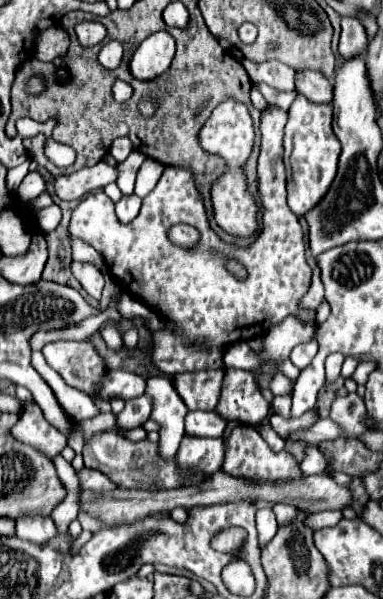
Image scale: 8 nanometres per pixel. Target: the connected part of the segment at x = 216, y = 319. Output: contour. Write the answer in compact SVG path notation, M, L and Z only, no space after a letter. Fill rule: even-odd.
M275 106L263 110L261 152L257 160L257 190L263 214L261 230L249 246L227 244L211 228L203 196L189 168L167 166L155 190L143 198L139 216L129 224L117 220L115 203L103 192L89 194L73 210L69 232L93 246L105 258L111 276L123 292L145 302L173 326L173 330L163 328L153 332L151 362L159 372L175 374L173 386L189 410L213 410L217 406L225 368L223 354L229 344L263 336L267 324L277 324L287 316L295 316L307 324L315 322L317 310L301 306L301 298L311 286L311 268L305 262L303 248L303 228L285 200L285 166L281 160L285 122L287 112L283 108ZM179 222L189 224L199 232L197 246L183 248L169 240L171 226ZM223 256L237 258L247 268L249 278L245 282L235 280L225 270Z

